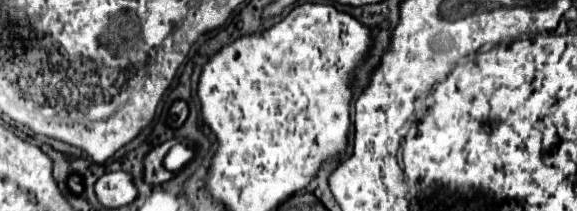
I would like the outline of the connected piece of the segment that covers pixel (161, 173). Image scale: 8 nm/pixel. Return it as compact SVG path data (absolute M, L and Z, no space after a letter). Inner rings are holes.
M167 140L167 142L155 146L153 150L149 150L149 154L145 156L145 162L143 162L143 178L147 184L161 184L161 182L167 182L169 178L173 178L173 172L167 172L161 162L163 162L165 152L177 142L179 140Z

